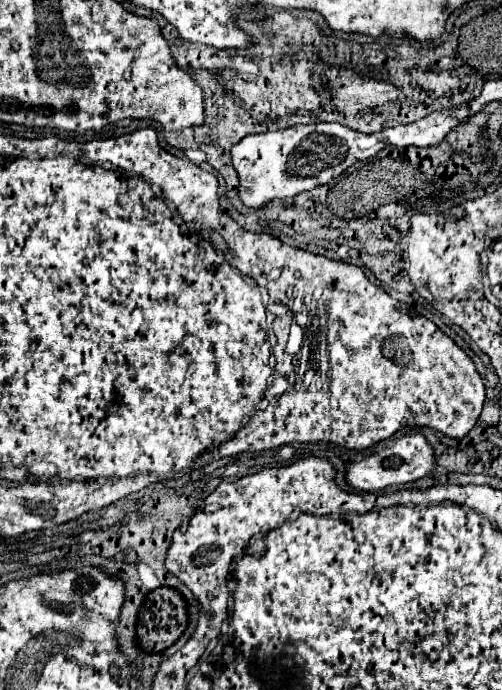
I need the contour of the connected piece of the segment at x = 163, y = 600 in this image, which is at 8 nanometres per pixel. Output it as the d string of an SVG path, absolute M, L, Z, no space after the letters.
M158 587L148 595L148 607L140 613L140 627L136 629L140 647L148 653L160 653L174 645L188 627L188 603L180 591L172 587Z

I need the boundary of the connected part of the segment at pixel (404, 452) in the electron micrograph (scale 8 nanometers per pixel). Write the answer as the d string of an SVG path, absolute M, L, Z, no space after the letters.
M404 435L402 439L396 439L390 447L362 459L360 463L348 465L346 469L346 481L362 491L382 491L392 485L408 485L414 483L426 475L430 475L436 467L434 447L428 443L424 435Z

